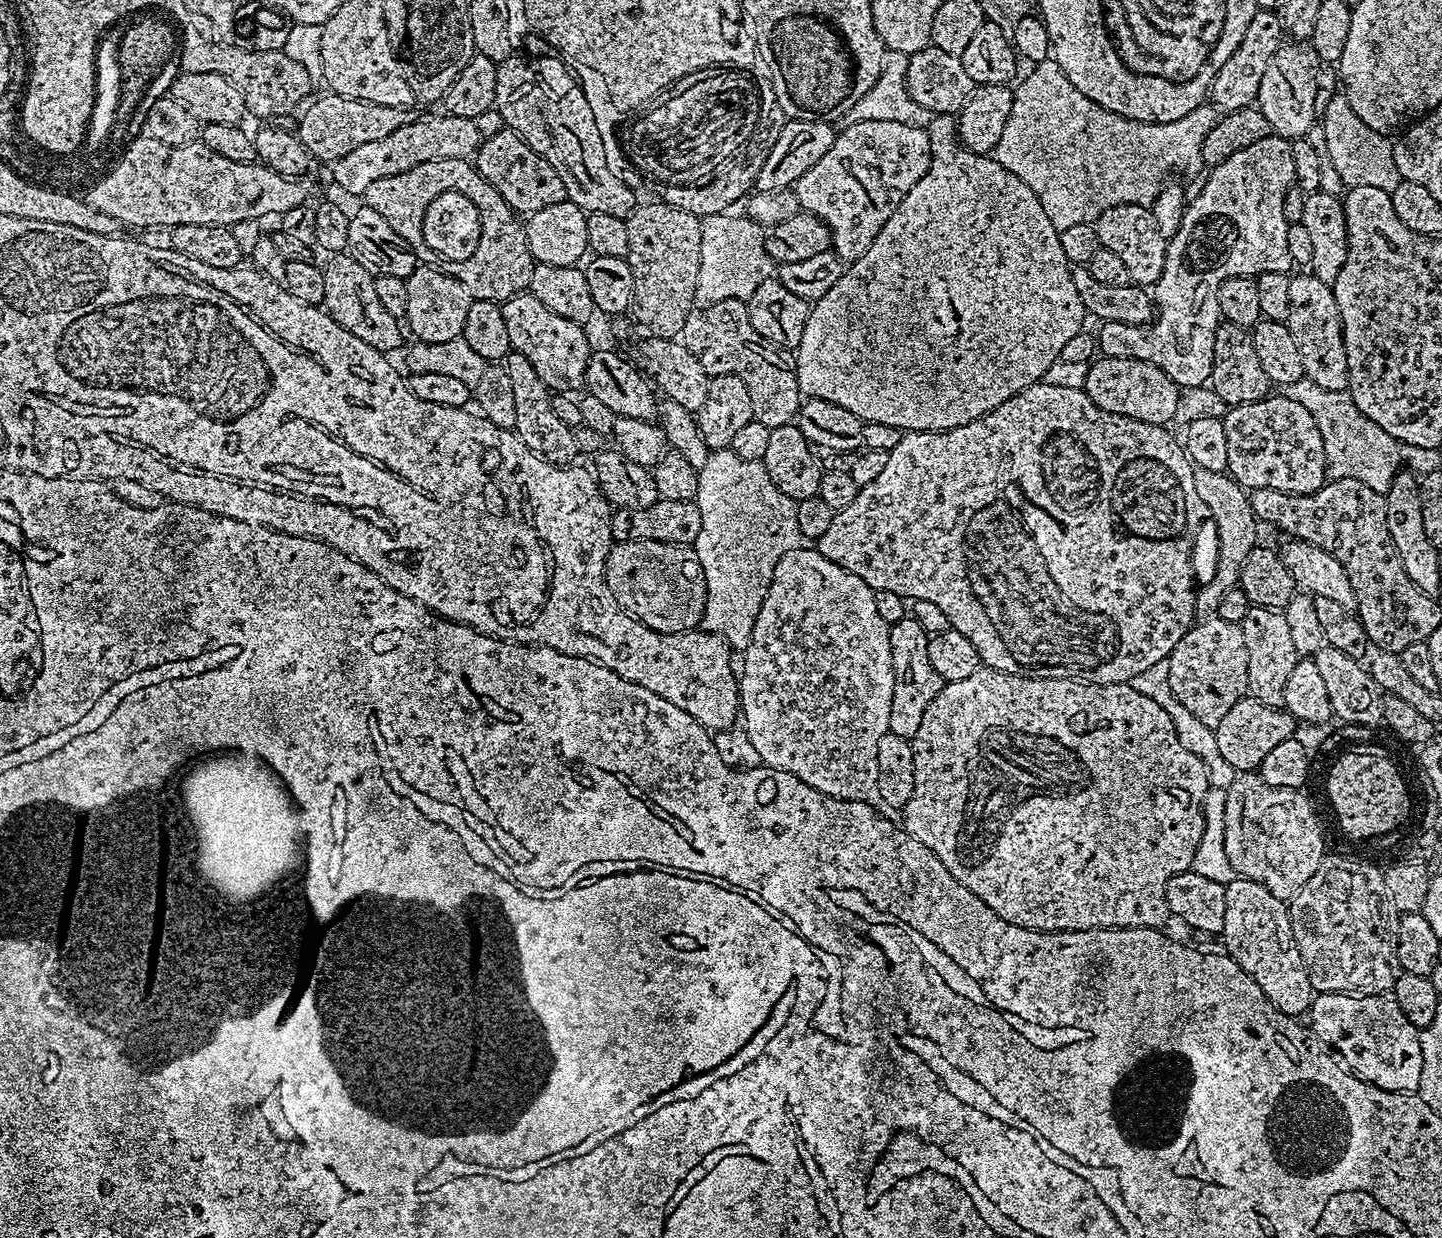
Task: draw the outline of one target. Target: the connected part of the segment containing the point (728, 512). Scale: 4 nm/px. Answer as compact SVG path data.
M735 450L713 451L702 468L702 480L704 485L698 500L702 514L702 534L698 534L694 545L698 562L702 562L708 591L702 628L744 650L756 634L760 614L768 599L768 589L772 587L780 561L801 547L802 516L796 513L797 501L778 490L766 465L758 460L742 458Z

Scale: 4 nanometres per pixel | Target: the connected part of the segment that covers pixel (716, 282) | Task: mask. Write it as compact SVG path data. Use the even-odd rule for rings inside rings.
M721 214L706 216L700 221L704 235L704 276L706 284L712 287L713 301L751 301L764 280L769 279L772 260L764 245L761 225L755 219L744 216Z

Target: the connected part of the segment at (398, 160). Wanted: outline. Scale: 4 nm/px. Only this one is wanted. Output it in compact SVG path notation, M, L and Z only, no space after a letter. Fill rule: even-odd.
M452 118L440 120L436 128L428 124L425 128L404 128L401 132L392 132L389 136L370 138L362 146L350 150L341 160L331 165L335 187L351 196L360 196L363 192L371 193L376 184L384 178L406 174L414 166L434 162L435 160L463 160L472 158L480 148L480 132L476 129L475 119Z

